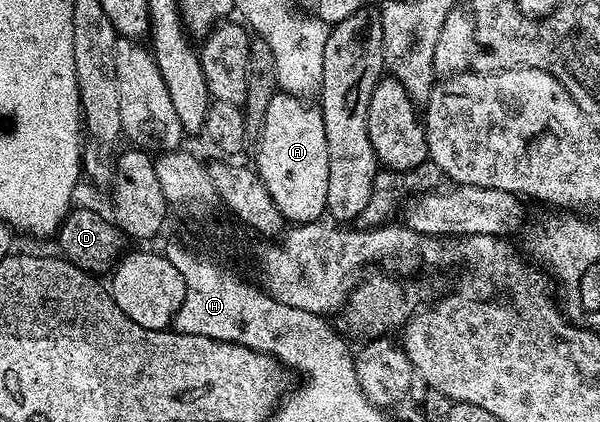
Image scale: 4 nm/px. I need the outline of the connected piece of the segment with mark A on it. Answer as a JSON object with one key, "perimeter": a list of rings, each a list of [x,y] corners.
{"perimeter":[[[278,92],[270,100],[270,108],[266,108],[266,120],[260,129],[260,136],[255,143],[256,164],[254,170],[259,174],[266,192],[274,200],[278,212],[292,224],[315,222],[325,217],[328,205],[326,204],[326,188],[330,184],[330,160],[326,148],[326,128],[320,115],[319,105],[313,104],[303,97]]]}

